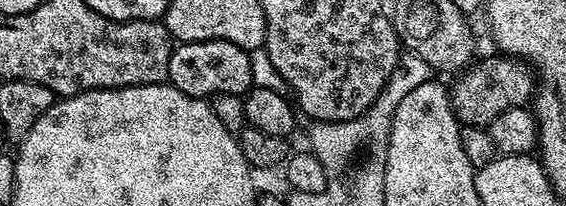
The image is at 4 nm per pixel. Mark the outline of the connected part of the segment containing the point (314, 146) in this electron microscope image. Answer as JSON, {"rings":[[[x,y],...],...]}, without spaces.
{"rings":[[[412,53],[404,54],[393,70],[392,77],[389,78],[381,96],[373,103],[373,106],[359,118],[348,119],[345,122],[314,122],[309,131],[310,150],[319,157],[321,164],[326,171],[336,173],[348,167],[353,159],[353,154],[357,151],[357,146],[364,141],[365,135],[370,135],[373,139],[384,140],[389,133],[389,125],[393,121],[393,114],[399,105],[399,101],[416,86],[426,82],[432,76],[433,70],[418,55]]]}

